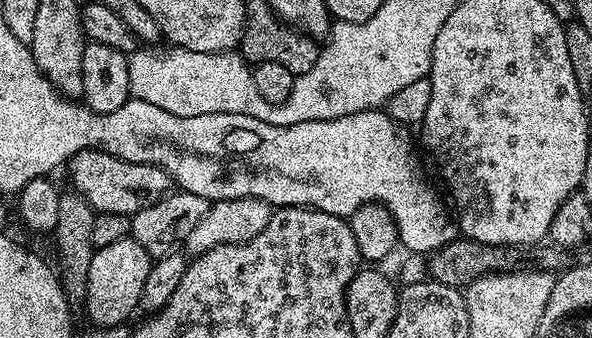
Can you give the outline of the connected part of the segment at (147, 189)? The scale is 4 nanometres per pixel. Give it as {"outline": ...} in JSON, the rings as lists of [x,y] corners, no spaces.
{"outline":[[[80,150],[70,157],[69,168],[73,191],[88,201],[95,213],[111,212],[131,217],[142,208],[161,200],[172,188],[169,174],[160,166],[124,162],[107,152]]]}

